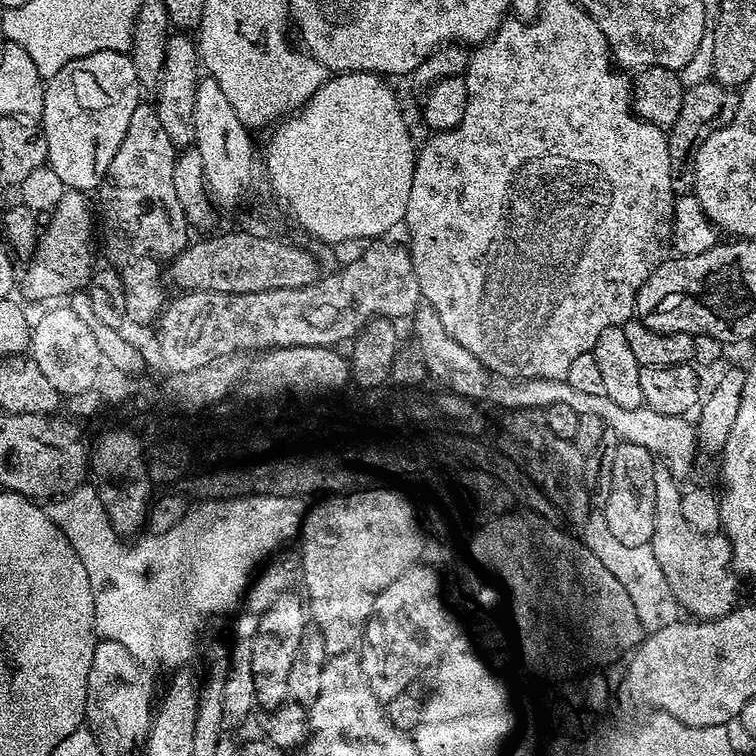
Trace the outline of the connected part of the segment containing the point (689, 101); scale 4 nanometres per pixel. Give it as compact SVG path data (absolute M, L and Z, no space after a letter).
M715 78L700 80L696 85L689 87L682 98L682 111L667 129L668 149L670 150L670 186L673 193L688 194L696 186L696 151L714 134L714 130L722 130L734 118L738 110L740 94L737 89L727 88Z

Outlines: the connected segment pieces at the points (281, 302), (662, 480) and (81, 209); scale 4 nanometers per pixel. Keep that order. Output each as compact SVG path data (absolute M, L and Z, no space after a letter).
M376 238L371 242L365 243L364 248L360 252L360 257L357 260L352 260L345 266L344 272L336 272L333 276L328 274L321 275L320 279L315 280L312 284L306 286L298 286L290 290L258 290L257 292L250 292L246 294L234 292L215 292L214 290L206 290L205 292L184 292L183 294L176 294L176 296L165 303L159 316L154 321L154 329L156 328L156 344L160 347L160 356L164 359L164 364L172 374L179 374L182 372L193 372L198 370L198 366L206 366L206 362L214 362L214 358L219 356L233 356L235 354L242 354L246 352L246 348L260 348L259 350L288 350L293 346L318 346L319 348L331 348L333 346L340 346L340 343L351 341L359 332L363 324L368 323L373 316L386 316L389 320L399 321L399 316L405 318L411 317L415 313L418 305L421 303L422 297L420 294L420 287L418 286L418 278L414 272L414 262L412 261L411 251L407 247L404 248L400 244L395 244L394 241L388 240L392 238Z
M657 471L655 485L658 499L654 509L655 522L651 545L662 564L662 570L666 573L674 597L685 613L702 620L717 620L719 616L725 616L738 604L736 595L740 592L741 581L738 579L736 569L732 567L732 543L720 532L700 532L694 526L690 526L690 522L686 522L686 517L682 514L682 484L672 472Z
M67 189L58 202L58 206L52 209L49 215L49 222L44 230L41 231L37 239L37 245L32 252L29 264L24 272L21 273L18 290L28 300L58 300L60 296L67 297L69 294L85 289L91 283L92 274L96 268L94 256L98 246L94 244L94 210L90 208L89 197L82 192Z

